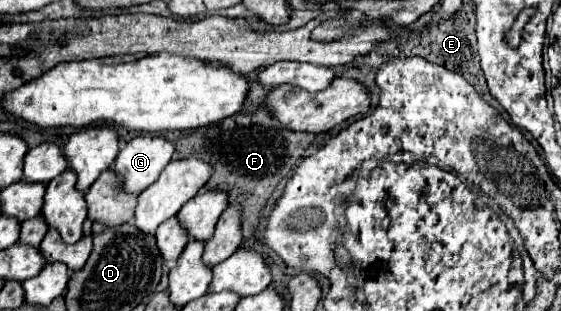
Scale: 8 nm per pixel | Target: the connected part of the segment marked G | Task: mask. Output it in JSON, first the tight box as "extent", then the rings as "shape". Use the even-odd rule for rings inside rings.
{"extent":[115,134,173,194],"shape":[[[145,134],[129,140],[115,160],[115,170],[121,174],[125,190],[139,194],[151,186],[173,158],[173,152],[173,142],[163,136]]]}

